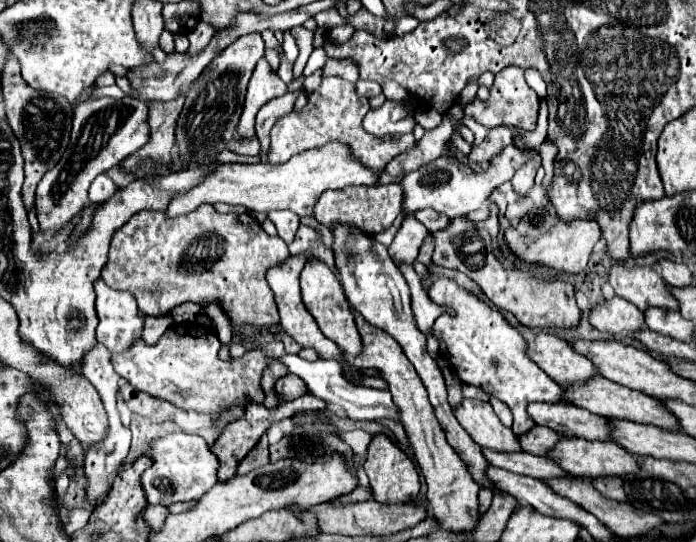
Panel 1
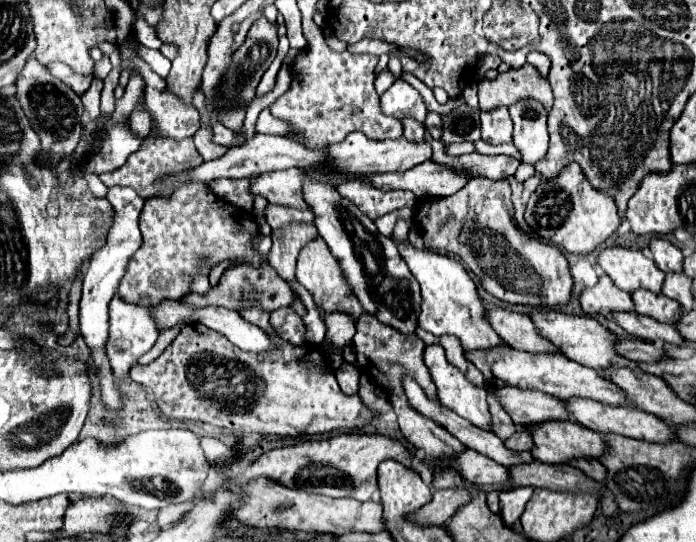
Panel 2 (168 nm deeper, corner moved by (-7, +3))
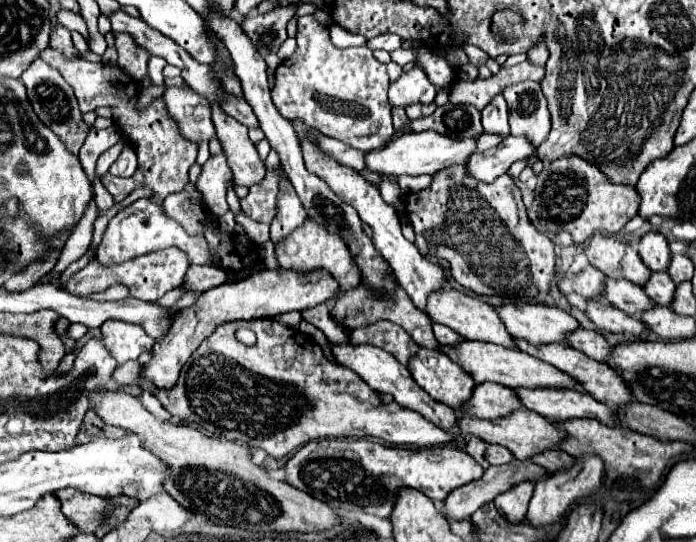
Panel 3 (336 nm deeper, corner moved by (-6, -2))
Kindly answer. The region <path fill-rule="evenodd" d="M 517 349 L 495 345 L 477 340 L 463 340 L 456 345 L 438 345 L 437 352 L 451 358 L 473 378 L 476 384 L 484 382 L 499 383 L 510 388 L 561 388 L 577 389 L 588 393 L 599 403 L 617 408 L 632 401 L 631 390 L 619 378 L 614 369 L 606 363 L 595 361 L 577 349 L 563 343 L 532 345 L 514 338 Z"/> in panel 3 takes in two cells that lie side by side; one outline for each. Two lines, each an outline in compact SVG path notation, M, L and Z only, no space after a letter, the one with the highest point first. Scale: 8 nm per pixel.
M514 338L517 350L522 353L527 353L532 357L537 357L540 361L545 361L548 365L553 365L559 369L559 372L567 374L571 379L574 379L579 386L582 387L583 392L588 393L599 403L617 408L618 406L625 406L632 401L631 390L627 384L619 378L619 375L614 369L608 367L606 363L595 361L591 357L587 357L585 353L580 353L577 349L563 343L547 343L542 345L532 345L524 340Z
M463 340L456 345L438 345L437 352L444 353L451 358L473 378L476 384L484 382L499 383L510 388L561 388L577 389L583 391L579 383L571 379L567 374L559 372L559 369L548 365L545 361L540 361L537 357L522 353L517 349L495 345L495 343L481 342L477 340Z

